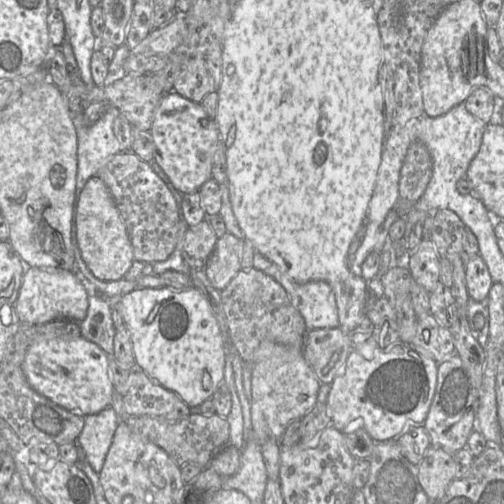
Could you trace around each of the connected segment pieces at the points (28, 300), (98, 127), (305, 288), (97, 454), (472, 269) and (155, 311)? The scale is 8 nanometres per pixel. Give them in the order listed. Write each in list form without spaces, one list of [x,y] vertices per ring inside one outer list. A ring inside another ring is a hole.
[[[26,267],[13,308],[22,324],[43,324],[57,319],[80,323],[87,314],[90,295],[73,272],[63,269],[42,270]]]
[[[111,107],[97,122],[87,126],[83,112],[72,114],[77,135],[76,199],[88,179],[122,152],[113,132],[113,122],[119,115],[119,110]]]
[[[258,252],[253,257],[253,268],[272,277],[285,289],[293,306],[302,315],[307,331],[340,326],[336,298],[327,282],[298,283]]]
[[[112,406],[85,417],[84,427],[77,440],[96,473],[103,467],[119,423],[120,419]]]
[[[480,254],[465,255],[462,258],[467,292],[471,299],[482,301],[487,298],[492,286],[492,278],[488,267]]]
[[[147,287],[122,296],[99,296],[122,314],[139,369],[175,392],[192,411],[212,397],[223,381],[226,347],[212,308],[198,289]]]

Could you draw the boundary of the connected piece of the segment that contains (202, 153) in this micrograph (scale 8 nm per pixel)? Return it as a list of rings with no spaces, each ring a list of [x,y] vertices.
[[[174,91],[162,97],[154,115],[149,130],[156,147],[154,162],[167,175],[174,188],[184,194],[198,192],[205,182],[212,179],[213,157],[219,145],[223,142],[219,129],[208,129],[209,119],[211,117],[209,117],[201,103],[193,102]]]

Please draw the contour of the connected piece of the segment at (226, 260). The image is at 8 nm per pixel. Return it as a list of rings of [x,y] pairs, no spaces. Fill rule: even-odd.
[[[230,233],[219,237],[204,272],[214,288],[223,290],[242,270],[244,240]]]

